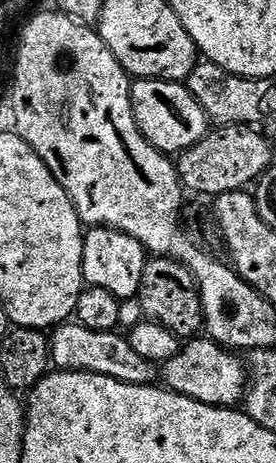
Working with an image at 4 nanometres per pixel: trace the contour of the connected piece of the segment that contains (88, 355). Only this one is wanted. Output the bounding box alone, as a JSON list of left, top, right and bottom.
[57,321,159,387]

